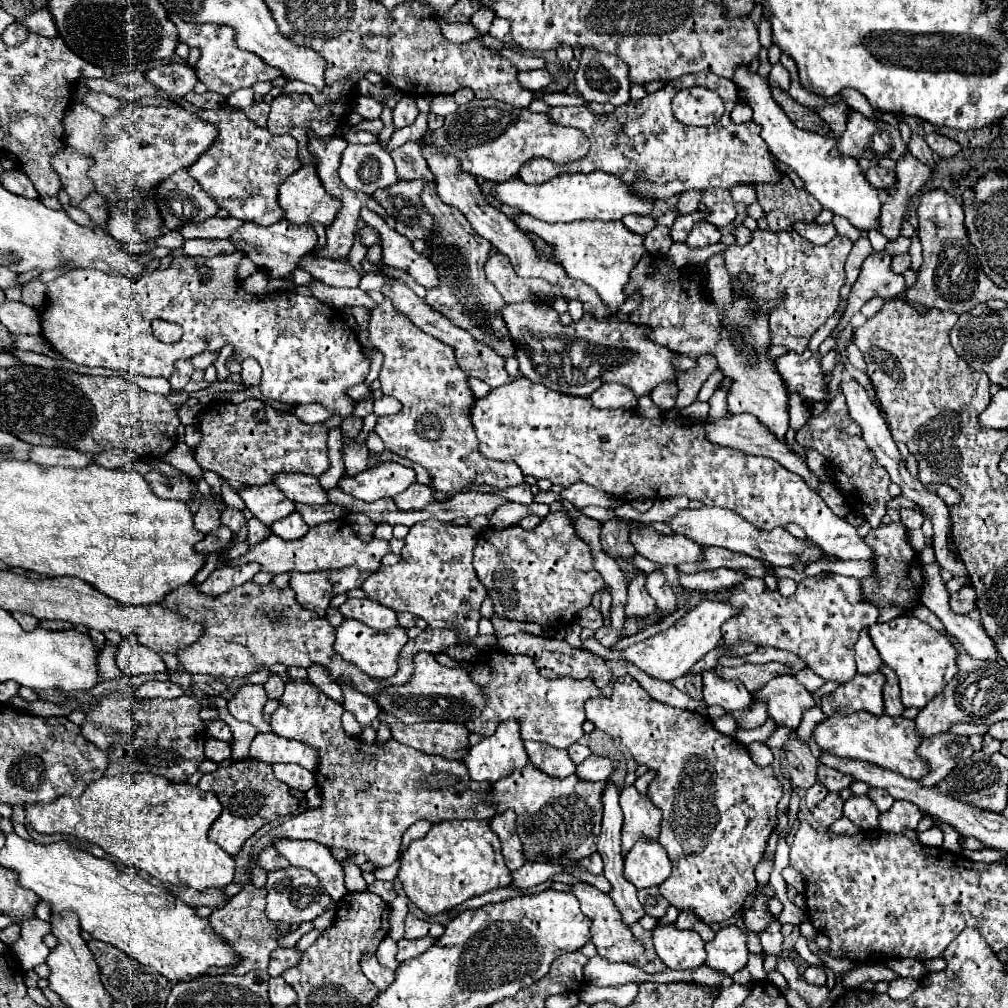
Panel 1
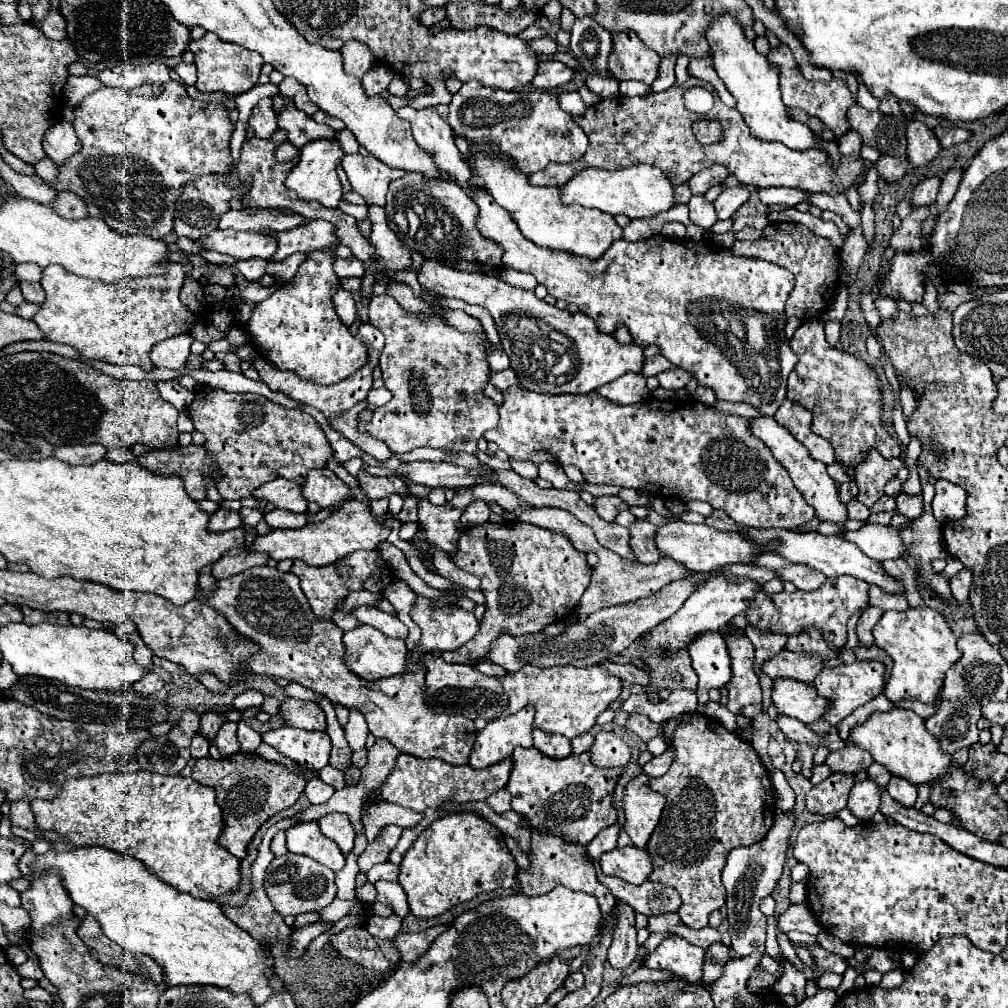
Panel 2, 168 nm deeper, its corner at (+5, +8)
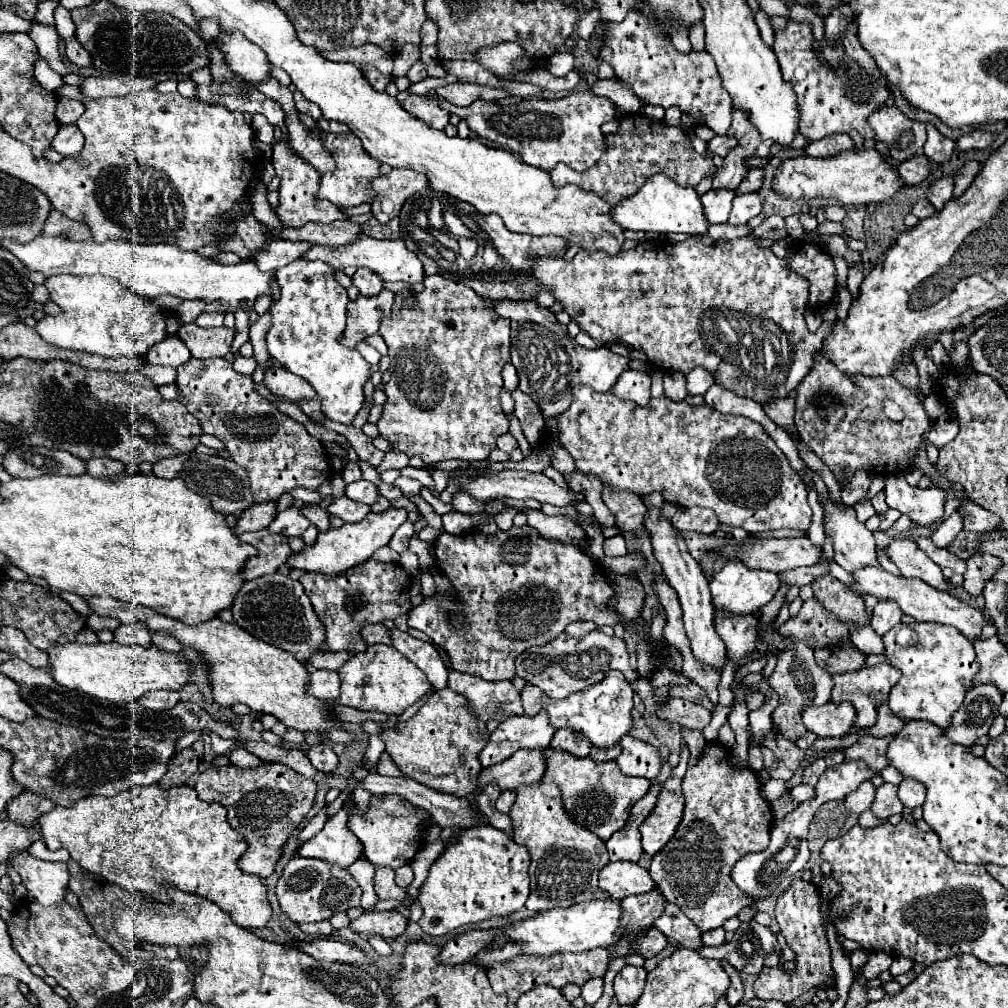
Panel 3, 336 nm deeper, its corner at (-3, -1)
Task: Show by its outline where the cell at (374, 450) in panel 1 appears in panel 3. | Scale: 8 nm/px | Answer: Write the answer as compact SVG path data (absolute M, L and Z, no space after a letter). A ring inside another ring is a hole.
M348 463L348 467L342 471L342 479L344 479L346 485L348 485L348 483L354 483L354 481L358 481L358 479L362 479L360 467L358 467L356 463Z

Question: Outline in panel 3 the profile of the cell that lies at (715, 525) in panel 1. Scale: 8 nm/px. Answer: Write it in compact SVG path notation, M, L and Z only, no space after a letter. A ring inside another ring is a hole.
M876 567L858 569L854 579L856 579L856 583L850 585L850 589L854 593L858 593L862 597L866 593L870 593L870 595L874 595L878 599L892 599L892 601L896 601L900 605L900 609L906 615L912 615L916 621L930 621L930 623L950 625L950 627L958 629L970 641L980 639L982 629L990 623L990 619L984 615L984 611L970 607L968 603L952 597L950 593L938 591L938 589L930 587L928 583L922 583L920 579L906 579L906 577L900 577L900 575L892 575L892 573L884 571L884 569L876 569Z

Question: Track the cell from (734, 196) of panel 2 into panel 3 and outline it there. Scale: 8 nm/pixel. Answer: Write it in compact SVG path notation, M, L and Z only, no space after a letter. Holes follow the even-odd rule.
M758 193L736 195L728 223L732 223L732 225L744 225L744 223L748 223L752 217L756 217L760 211L762 211L762 203L760 203Z

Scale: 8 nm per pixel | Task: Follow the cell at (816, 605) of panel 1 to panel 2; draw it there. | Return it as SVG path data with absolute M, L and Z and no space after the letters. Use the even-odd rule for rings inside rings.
M842 574L838 578L826 578L826 582L818 590L810 592L796 590L792 594L788 592L766 594L764 590L758 590L754 602L746 610L746 618L748 624L758 630L768 630L784 636L816 628L830 646L840 650L846 644L846 624L850 616L866 608L868 608L868 584L860 582L860 578L850 578L848 574Z

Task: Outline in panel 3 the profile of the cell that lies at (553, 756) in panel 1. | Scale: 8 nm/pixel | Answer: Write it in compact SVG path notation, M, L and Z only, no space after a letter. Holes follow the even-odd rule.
M556 731L550 747L568 751L576 757L588 757L592 743L586 743L586 739L582 739L582 735L574 735L574 731Z

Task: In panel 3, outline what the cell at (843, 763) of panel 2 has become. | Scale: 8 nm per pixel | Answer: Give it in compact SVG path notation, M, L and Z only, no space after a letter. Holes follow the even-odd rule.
M860 735L860 739L846 749L846 761L854 761L854 759L862 759L866 761L866 765L874 771L882 771L888 765L886 759L886 747L890 745L892 735L888 737L872 737L872 735Z

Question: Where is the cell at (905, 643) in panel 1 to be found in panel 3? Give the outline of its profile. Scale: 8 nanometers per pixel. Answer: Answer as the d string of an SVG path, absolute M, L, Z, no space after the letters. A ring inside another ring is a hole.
M898 623L882 639L888 663L902 671L902 679L888 697L892 713L902 721L930 721L940 729L950 727L950 717L962 705L978 673L972 643L954 627L938 623Z

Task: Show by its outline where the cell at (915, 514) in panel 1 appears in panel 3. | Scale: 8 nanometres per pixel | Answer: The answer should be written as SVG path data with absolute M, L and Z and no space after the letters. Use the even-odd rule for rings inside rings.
M890 475L883 491L888 507L910 517L916 525L932 525L944 515L946 493L936 485L920 489L908 485L904 475Z

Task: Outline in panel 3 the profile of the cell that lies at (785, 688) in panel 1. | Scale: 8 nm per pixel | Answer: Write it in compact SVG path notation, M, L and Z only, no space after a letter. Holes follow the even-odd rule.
M826 703L822 707L806 707L802 721L806 729L814 731L818 737L844 737L856 723L854 705L844 703Z

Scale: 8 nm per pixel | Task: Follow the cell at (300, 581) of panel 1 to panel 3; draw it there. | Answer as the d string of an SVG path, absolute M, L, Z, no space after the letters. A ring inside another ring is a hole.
M368 559L348 569L344 575L326 577L318 573L304 573L300 583L310 597L310 603L326 629L326 639L322 651L348 651L348 653L362 653L366 651L366 641L362 639L360 631L366 623L384 623L394 621L400 615L406 615L410 605L410 575L398 563L380 563Z

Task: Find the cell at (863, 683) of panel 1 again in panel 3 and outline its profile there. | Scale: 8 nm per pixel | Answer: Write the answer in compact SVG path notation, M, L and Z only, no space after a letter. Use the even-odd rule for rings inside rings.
M890 663L834 675L836 685L832 691L832 701L850 701L858 713L856 727L870 727L876 723L878 707L888 701L888 693L898 679L900 671Z

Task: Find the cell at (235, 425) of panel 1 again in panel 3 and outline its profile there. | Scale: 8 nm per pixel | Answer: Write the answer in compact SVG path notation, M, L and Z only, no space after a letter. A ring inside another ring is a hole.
M190 359L190 363L178 367L176 385L178 385L178 401L184 403L188 411L200 421L202 431L216 435L226 445L232 461L248 469L254 503L278 501L282 493L288 493L300 485L316 491L316 487L322 485L322 481L330 477L330 463L328 463L326 447L318 439L308 435L302 423L284 415L274 403L262 397L256 391L254 379L250 375L236 373L228 359Z

